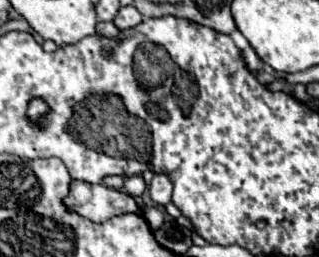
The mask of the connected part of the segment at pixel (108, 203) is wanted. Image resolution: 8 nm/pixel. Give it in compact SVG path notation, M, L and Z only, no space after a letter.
M71 181L69 193L63 197L63 205L95 223L103 223L119 213L139 213L139 207L131 195L85 181Z

